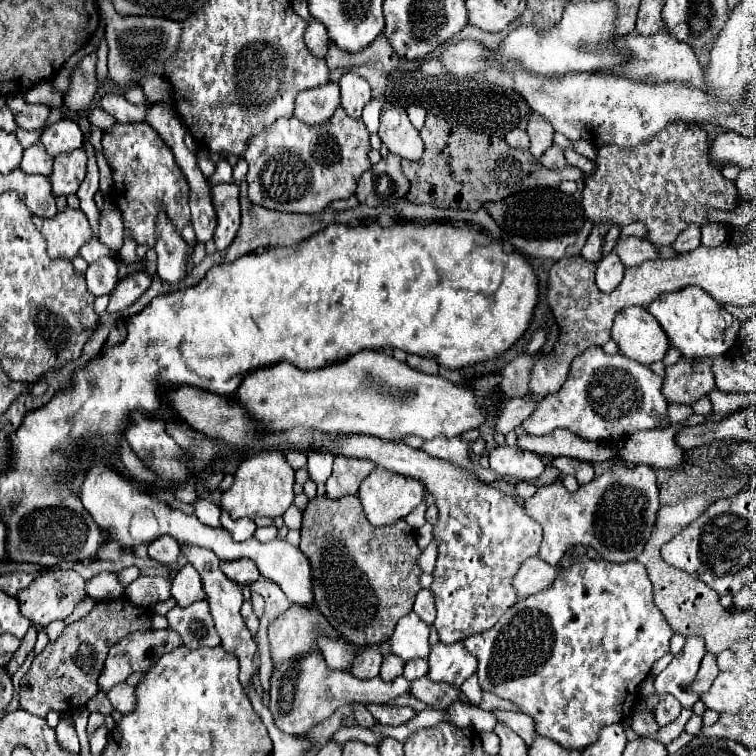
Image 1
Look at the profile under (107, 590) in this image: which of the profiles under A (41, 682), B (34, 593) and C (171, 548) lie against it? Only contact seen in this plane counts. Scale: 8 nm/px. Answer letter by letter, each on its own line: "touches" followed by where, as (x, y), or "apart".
A: touches (109, 600)
B: touches (85, 588)
C: apart

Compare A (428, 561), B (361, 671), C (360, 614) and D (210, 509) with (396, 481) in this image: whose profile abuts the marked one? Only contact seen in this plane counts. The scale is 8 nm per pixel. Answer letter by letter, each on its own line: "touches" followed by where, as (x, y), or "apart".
A: apart
B: apart
C: touches (369, 521)
D: apart

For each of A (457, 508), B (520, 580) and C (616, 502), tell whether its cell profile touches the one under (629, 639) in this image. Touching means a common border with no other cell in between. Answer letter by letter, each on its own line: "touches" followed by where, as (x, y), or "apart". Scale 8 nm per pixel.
A: touches (493, 625)
B: touches (542, 588)
C: touches (614, 562)

